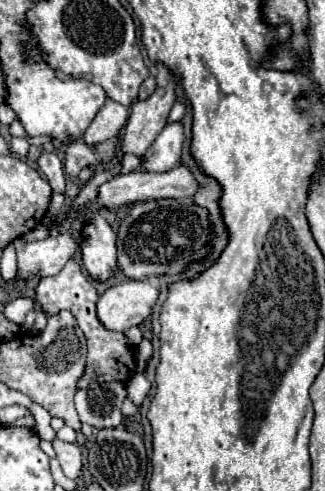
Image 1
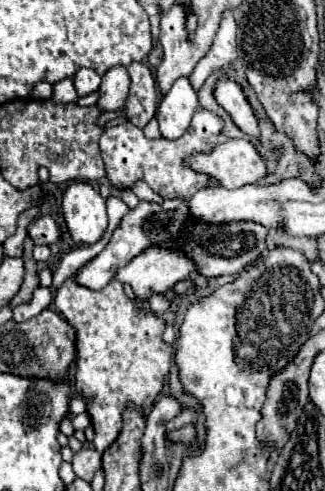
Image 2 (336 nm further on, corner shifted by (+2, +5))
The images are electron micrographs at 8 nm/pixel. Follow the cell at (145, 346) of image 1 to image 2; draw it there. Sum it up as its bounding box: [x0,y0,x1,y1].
[149,293,171,315]

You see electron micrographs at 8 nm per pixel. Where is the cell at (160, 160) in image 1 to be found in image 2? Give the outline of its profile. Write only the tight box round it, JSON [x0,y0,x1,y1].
[157,77,199,139]

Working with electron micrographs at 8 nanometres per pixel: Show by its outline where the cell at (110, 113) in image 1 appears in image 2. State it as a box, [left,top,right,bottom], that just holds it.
[97,65,131,111]

